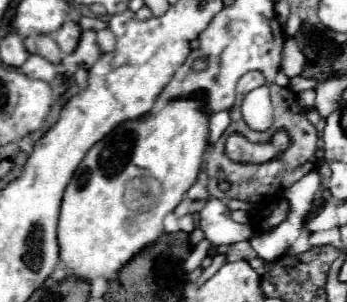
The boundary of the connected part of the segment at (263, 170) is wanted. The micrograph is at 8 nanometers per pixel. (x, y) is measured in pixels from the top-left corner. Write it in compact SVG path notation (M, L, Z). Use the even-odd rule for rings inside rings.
M249 71L245 73L239 83L237 83L237 99L235 99L235 105L231 107L229 115L233 115L231 119L231 125L227 127L227 131L221 135L221 139L215 143L215 147L211 151L205 153L205 171L209 173L209 193L211 197L217 197L217 199L241 199L241 201L261 201L263 195L275 195L275 193L281 193L283 189L287 189L291 183L299 181L303 175L307 175L313 167L315 167L315 145L317 145L317 129L307 121L305 117L305 111L299 107L297 103L297 93L291 91L291 89L285 89L285 87L279 87L279 85L269 85L269 91L271 91L271 101L273 101L273 109L275 109L275 123L271 125L271 129L263 131L263 133L255 133L251 131L243 119L241 119L241 101L243 97L265 85L265 77L259 73L259 71ZM237 129L245 129L245 139L251 141L251 143L267 143L271 141L271 137L279 131L279 129L285 129L285 133L289 135L289 147L285 151L281 151L275 159L267 161L267 163L239 163L239 161L233 161L225 155L225 141L229 139L229 135L237 133ZM217 169L223 169L225 171L225 177L229 181L229 191L221 191L219 189L219 177L217 177Z

